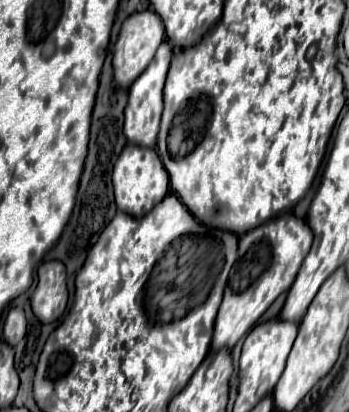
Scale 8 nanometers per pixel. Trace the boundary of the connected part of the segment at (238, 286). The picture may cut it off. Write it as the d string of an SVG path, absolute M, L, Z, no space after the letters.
M290 211L280 213L278 217L262 223L260 227L240 237L240 257L234 265L234 275L230 273L228 277L224 301L216 315L212 351L218 351L220 347L232 349L236 341L254 327L254 323L270 307L270 303L280 293L290 289L302 265L302 259L306 257L306 251L310 251L310 243L312 231L308 223Z

